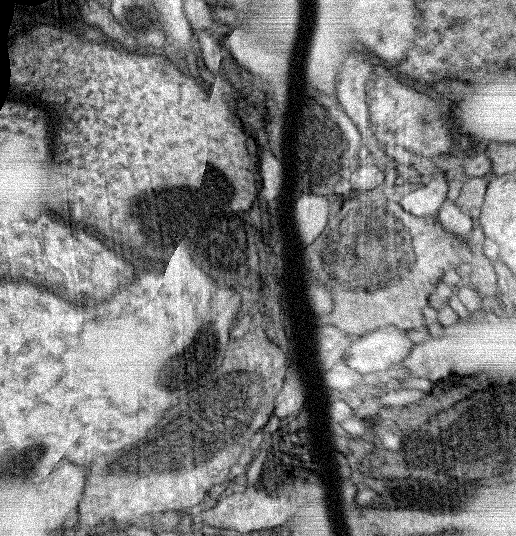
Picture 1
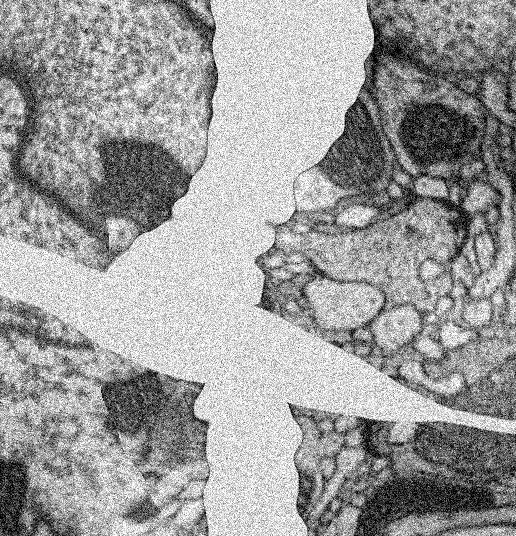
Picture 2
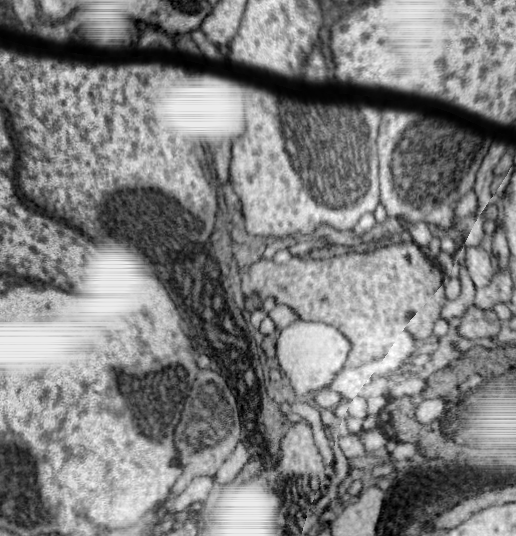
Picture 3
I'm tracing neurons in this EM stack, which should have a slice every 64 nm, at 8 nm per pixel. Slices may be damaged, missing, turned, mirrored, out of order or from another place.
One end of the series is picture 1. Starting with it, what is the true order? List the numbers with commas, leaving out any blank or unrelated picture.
1, 2, 3

